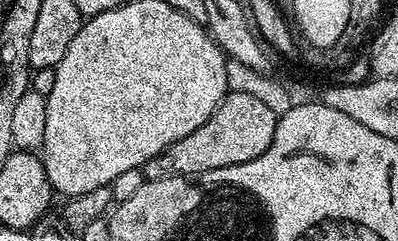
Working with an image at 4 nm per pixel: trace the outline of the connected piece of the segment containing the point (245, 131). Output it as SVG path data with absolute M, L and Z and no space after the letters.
M229 92L218 104L218 108L202 124L202 128L194 128L190 136L178 140L159 158L151 158L142 171L145 179L155 178L165 173L166 167L171 173L181 176L207 176L214 168L226 168L234 164L246 164L246 160L254 160L270 148L274 140L274 128L277 115L262 104L257 97L248 96L243 92Z

